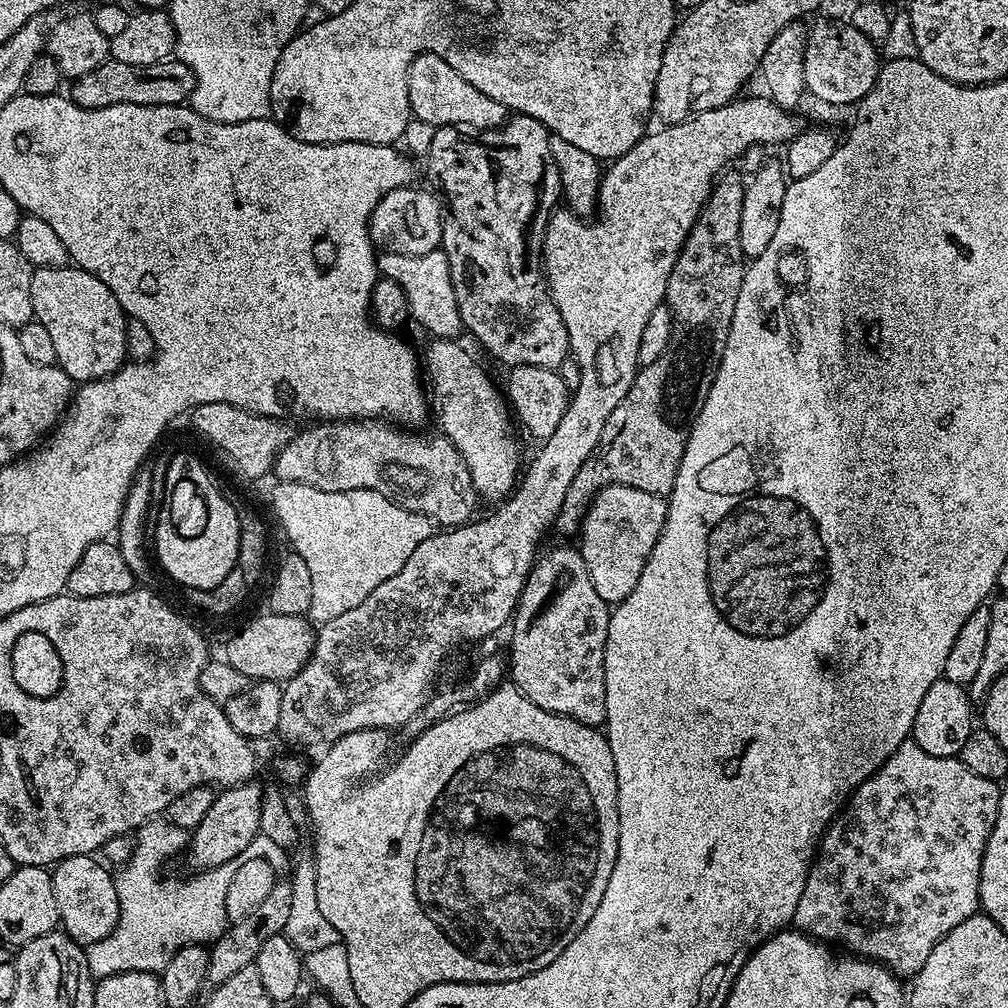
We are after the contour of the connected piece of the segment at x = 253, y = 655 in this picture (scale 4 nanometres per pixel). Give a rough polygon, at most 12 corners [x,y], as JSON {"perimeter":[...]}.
{"perimeter":[[263,614],[228,644],[249,681],[283,682],[312,656],[304,616]]}

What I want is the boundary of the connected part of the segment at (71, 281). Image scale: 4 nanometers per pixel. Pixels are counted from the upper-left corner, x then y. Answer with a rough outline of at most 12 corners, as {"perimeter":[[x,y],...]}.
{"perimeter":[[37,268],[34,319],[73,382],[125,363],[129,317],[106,282]]}

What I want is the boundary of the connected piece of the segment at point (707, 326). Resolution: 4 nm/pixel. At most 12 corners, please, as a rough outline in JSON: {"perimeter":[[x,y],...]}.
{"perimeter":[[725,171],[674,262],[672,334],[582,462],[555,531],[611,484],[672,495],[734,322],[746,184]]}

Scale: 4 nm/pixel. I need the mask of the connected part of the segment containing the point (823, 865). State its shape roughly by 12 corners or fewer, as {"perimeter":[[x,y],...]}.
{"perimeter":[[911,738],[792,924],[916,976],[981,911],[1000,784]]}

